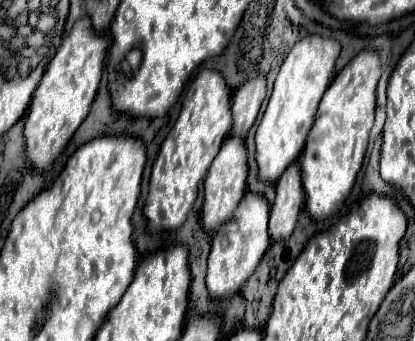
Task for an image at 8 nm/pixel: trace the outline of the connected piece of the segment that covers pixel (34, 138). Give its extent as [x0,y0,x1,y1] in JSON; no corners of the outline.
[23,17,107,173]

